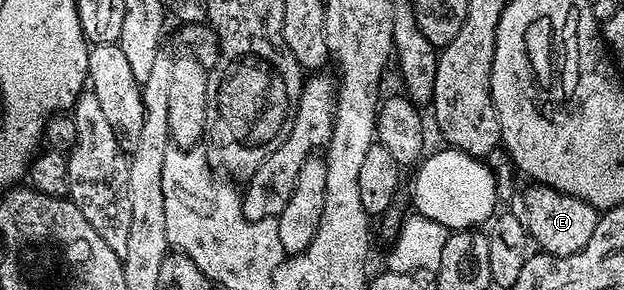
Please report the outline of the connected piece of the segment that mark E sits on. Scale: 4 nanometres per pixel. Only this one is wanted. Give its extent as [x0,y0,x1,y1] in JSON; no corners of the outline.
[521,183,600,256]

